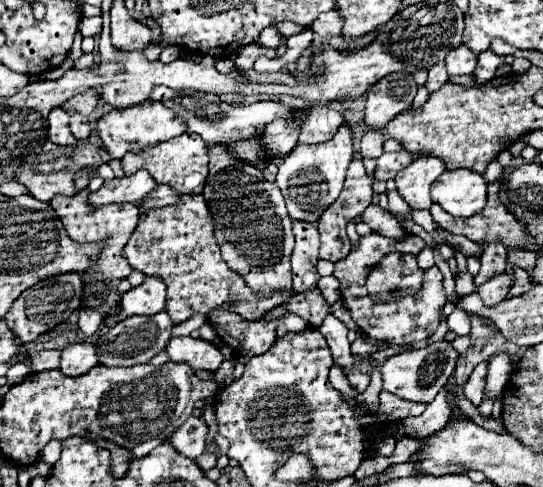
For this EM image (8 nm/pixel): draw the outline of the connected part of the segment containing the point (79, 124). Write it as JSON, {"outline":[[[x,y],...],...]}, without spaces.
{"outline":[[[81,113],[71,115],[71,131],[77,141],[87,141],[91,137],[91,125],[89,125],[89,121],[85,121],[85,117]]]}

